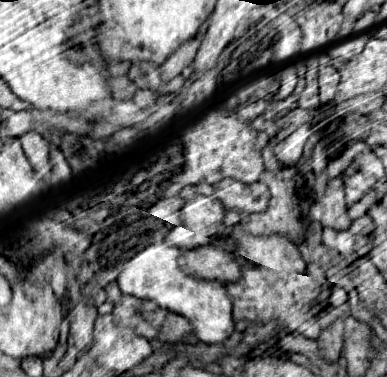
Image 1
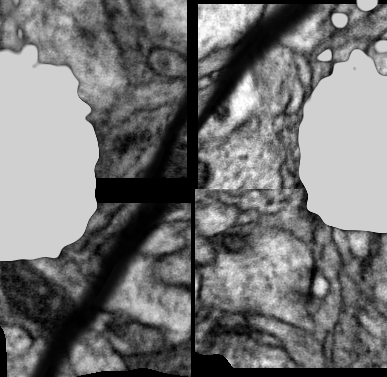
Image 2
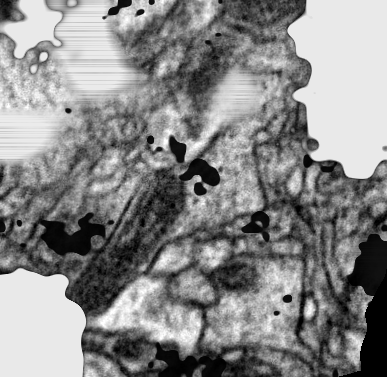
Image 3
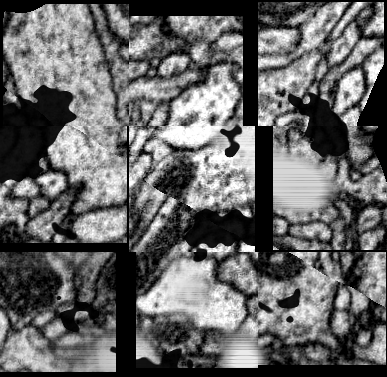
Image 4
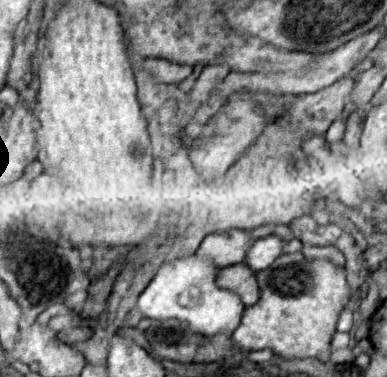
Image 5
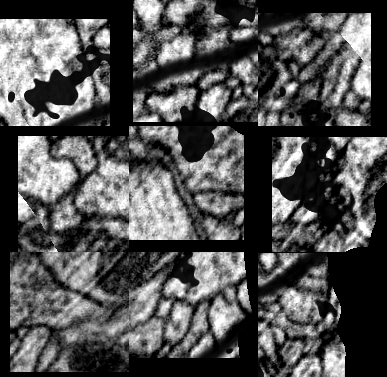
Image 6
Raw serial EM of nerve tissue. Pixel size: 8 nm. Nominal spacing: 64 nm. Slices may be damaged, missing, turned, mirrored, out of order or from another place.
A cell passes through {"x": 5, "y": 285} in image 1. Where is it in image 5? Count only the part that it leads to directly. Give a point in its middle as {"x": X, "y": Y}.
{"x": 7, "y": 313}

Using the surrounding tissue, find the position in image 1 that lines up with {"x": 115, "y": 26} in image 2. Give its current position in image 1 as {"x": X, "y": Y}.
{"x": 100, "y": 38}

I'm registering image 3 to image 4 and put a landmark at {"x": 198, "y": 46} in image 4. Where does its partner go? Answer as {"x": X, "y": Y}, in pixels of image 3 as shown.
{"x": 187, "y": 50}

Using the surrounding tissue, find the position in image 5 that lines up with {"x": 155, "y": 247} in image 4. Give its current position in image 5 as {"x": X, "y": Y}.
{"x": 164, "y": 240}

